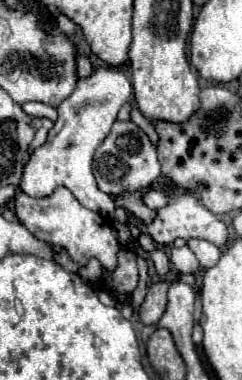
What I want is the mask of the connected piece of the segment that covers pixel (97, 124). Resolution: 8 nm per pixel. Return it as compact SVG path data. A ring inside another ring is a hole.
M96 68L92 76L78 80L74 92L60 104L58 120L48 132L48 140L36 148L24 166L20 188L36 198L50 196L56 186L66 186L80 204L110 218L114 214L114 200L100 192L92 174L92 156L102 140L108 136L118 110L130 100L132 84L130 78L118 68Z

